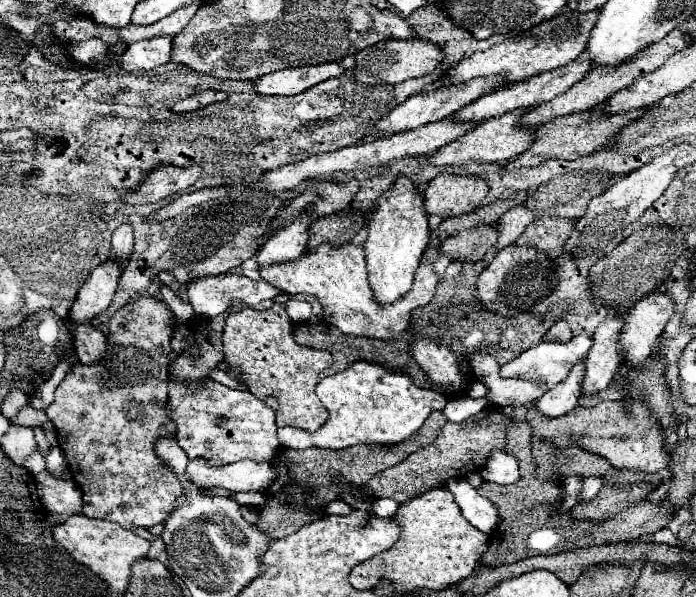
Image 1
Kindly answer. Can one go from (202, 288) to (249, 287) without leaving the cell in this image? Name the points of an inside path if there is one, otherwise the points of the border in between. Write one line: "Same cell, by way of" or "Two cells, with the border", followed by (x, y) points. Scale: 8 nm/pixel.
Same cell, by way of (212, 283), (234, 294)

